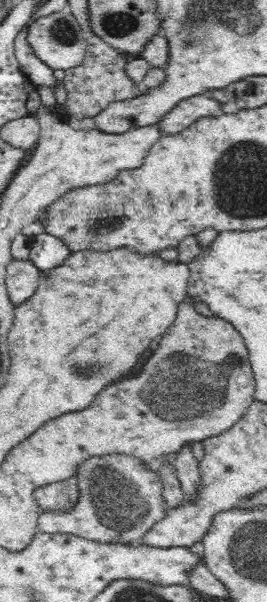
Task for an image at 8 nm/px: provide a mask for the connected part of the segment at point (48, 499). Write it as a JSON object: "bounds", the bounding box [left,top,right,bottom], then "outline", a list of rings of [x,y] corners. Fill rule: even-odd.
{"bounds":[33,476,81,514],"outline":[[[77,476],[49,484],[33,494],[35,505],[41,514],[68,514],[77,507],[81,497]]]}

